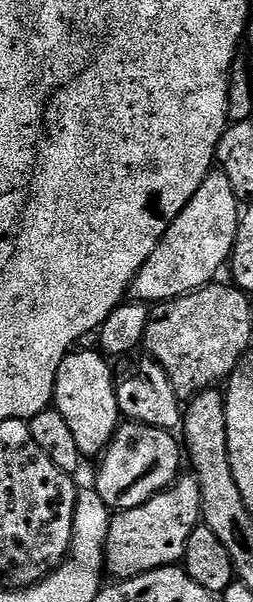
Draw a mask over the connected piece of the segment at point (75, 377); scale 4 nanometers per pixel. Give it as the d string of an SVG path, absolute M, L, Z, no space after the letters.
M73 350L58 365L56 384L54 385L54 409L66 417L66 425L72 430L74 441L78 441L81 456L103 456L117 427L122 422L116 396L117 380L112 380L112 367L99 350Z

